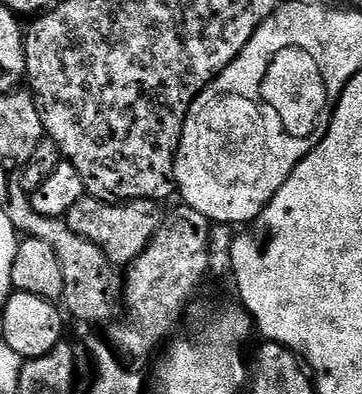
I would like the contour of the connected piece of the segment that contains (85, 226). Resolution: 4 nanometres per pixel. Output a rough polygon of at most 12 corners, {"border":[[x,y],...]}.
{"border":[[87,194],[63,219],[111,263],[128,266],[160,230],[152,200]]}

